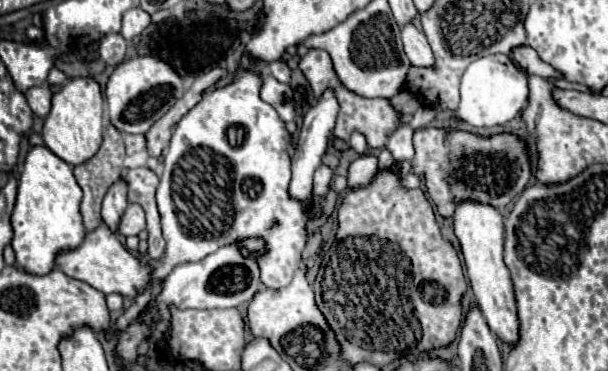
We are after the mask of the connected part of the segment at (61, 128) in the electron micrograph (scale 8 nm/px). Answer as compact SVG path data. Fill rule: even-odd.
M72 78L52 98L52 110L44 120L42 138L50 152L70 166L94 158L104 136L104 98L94 78Z

